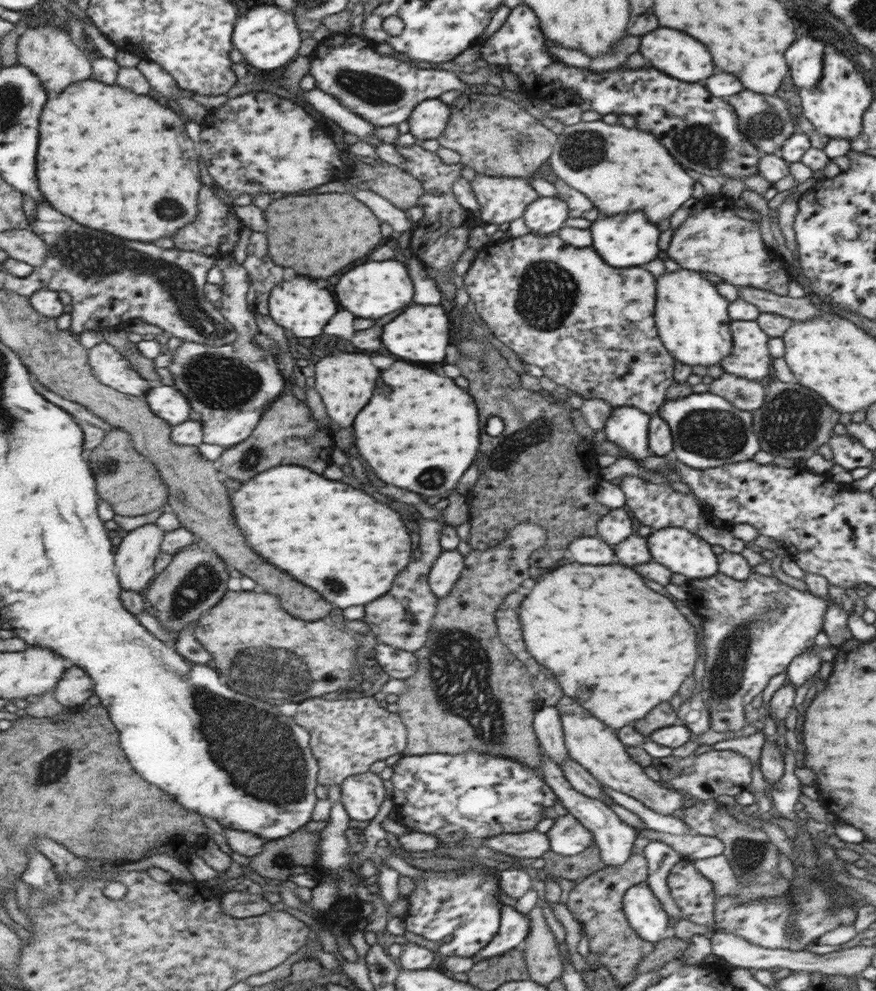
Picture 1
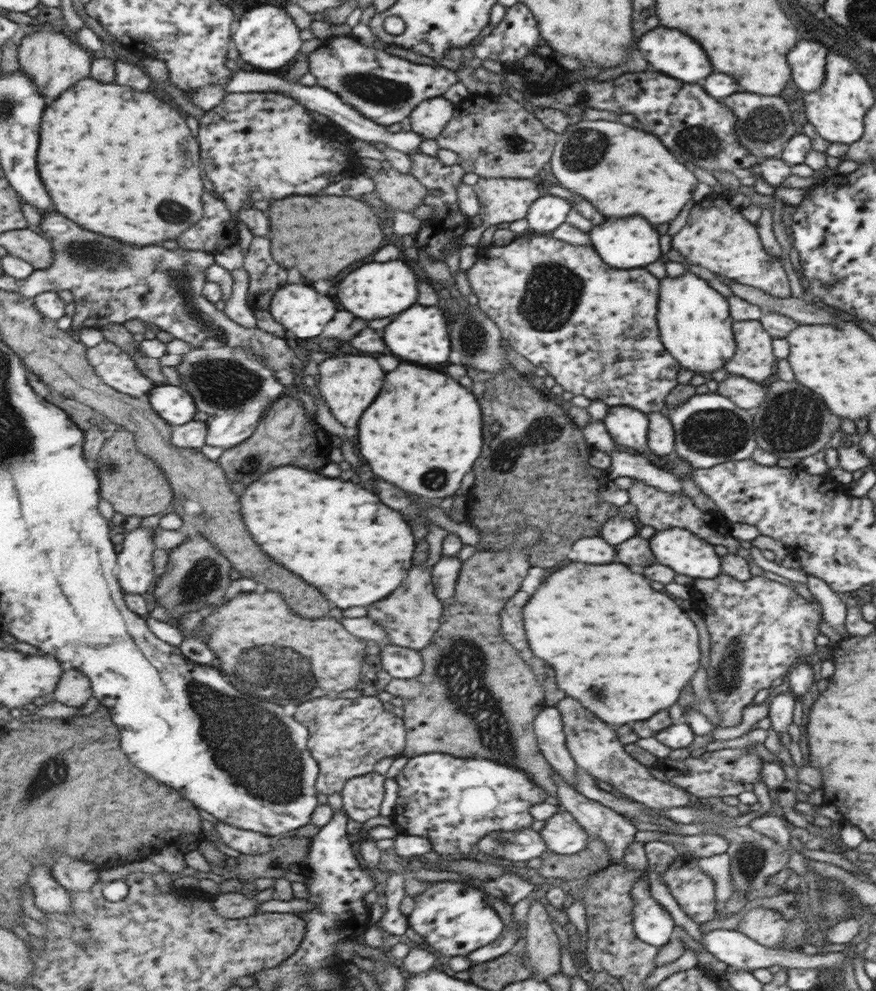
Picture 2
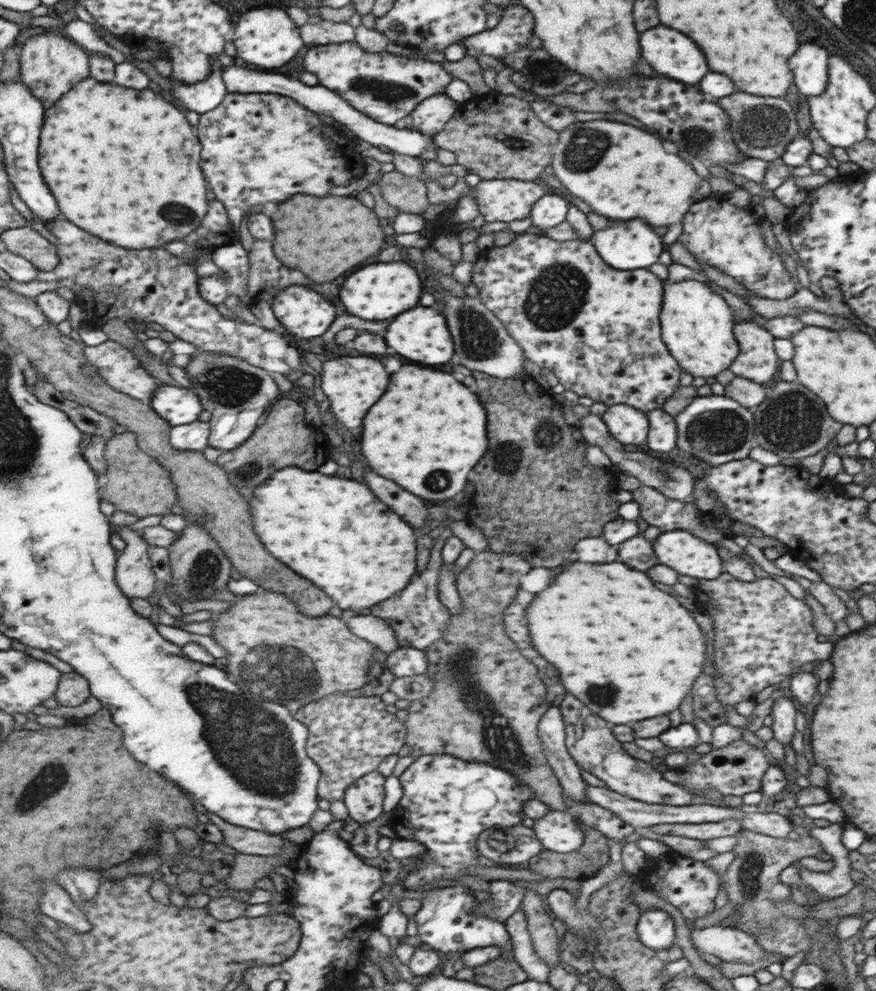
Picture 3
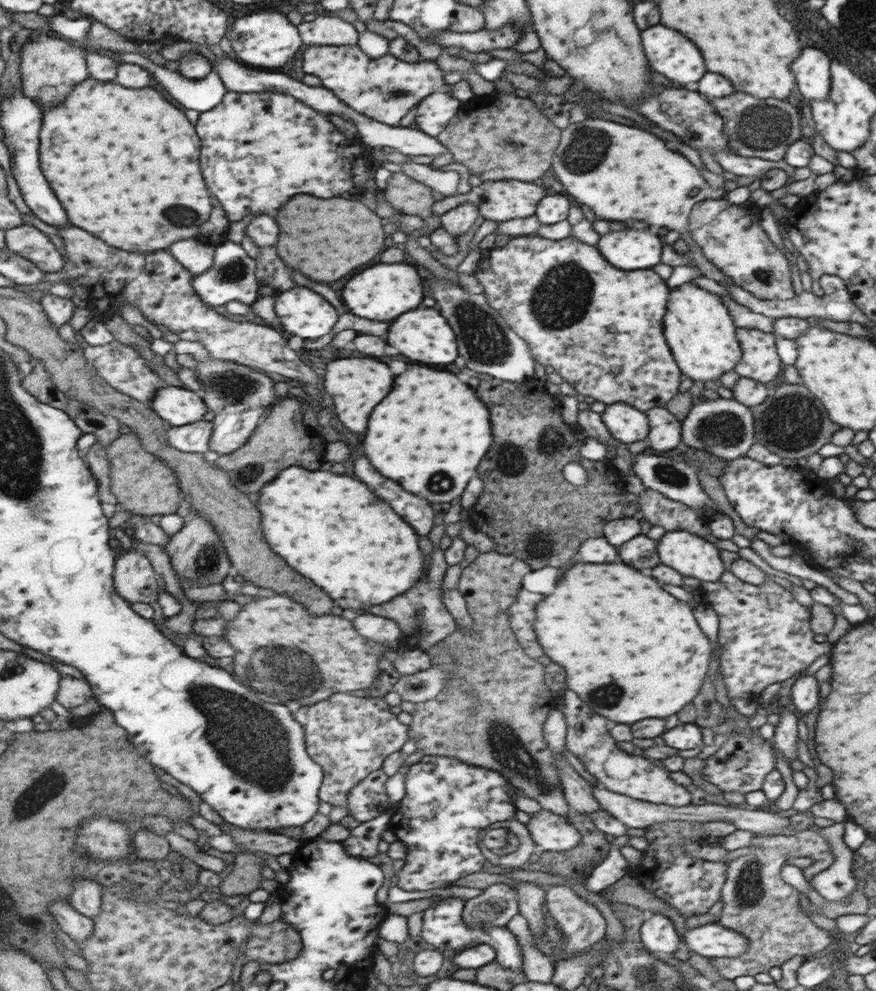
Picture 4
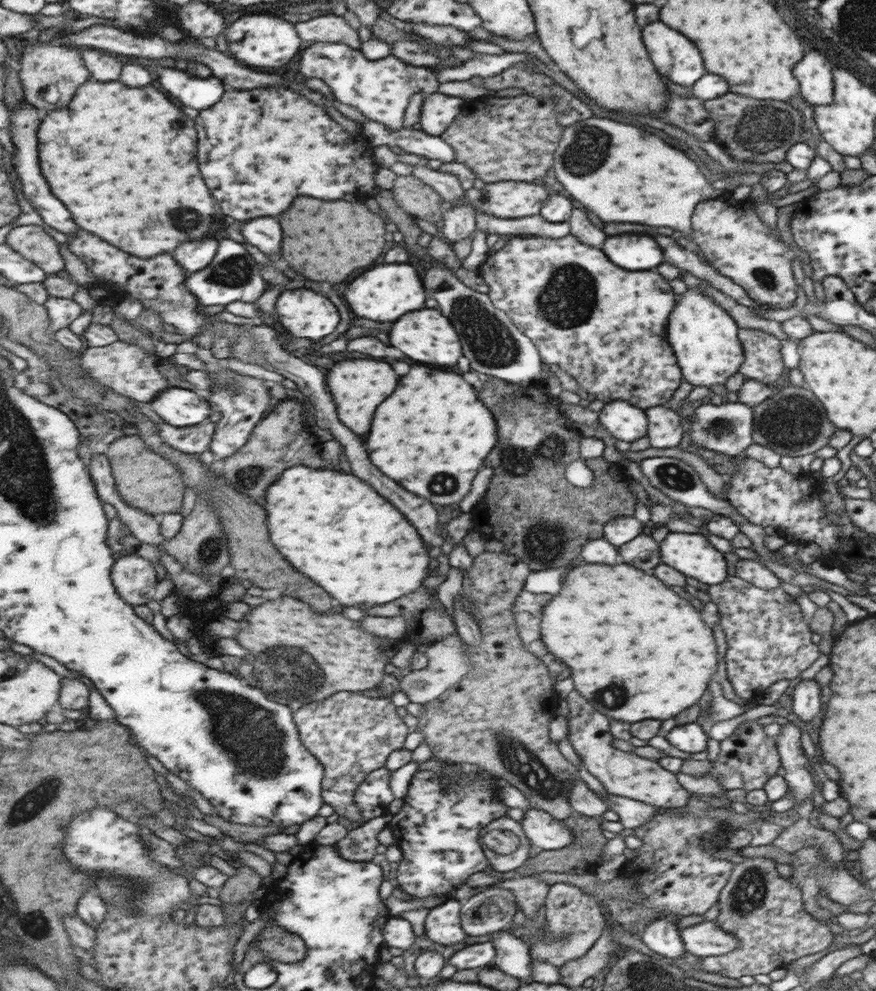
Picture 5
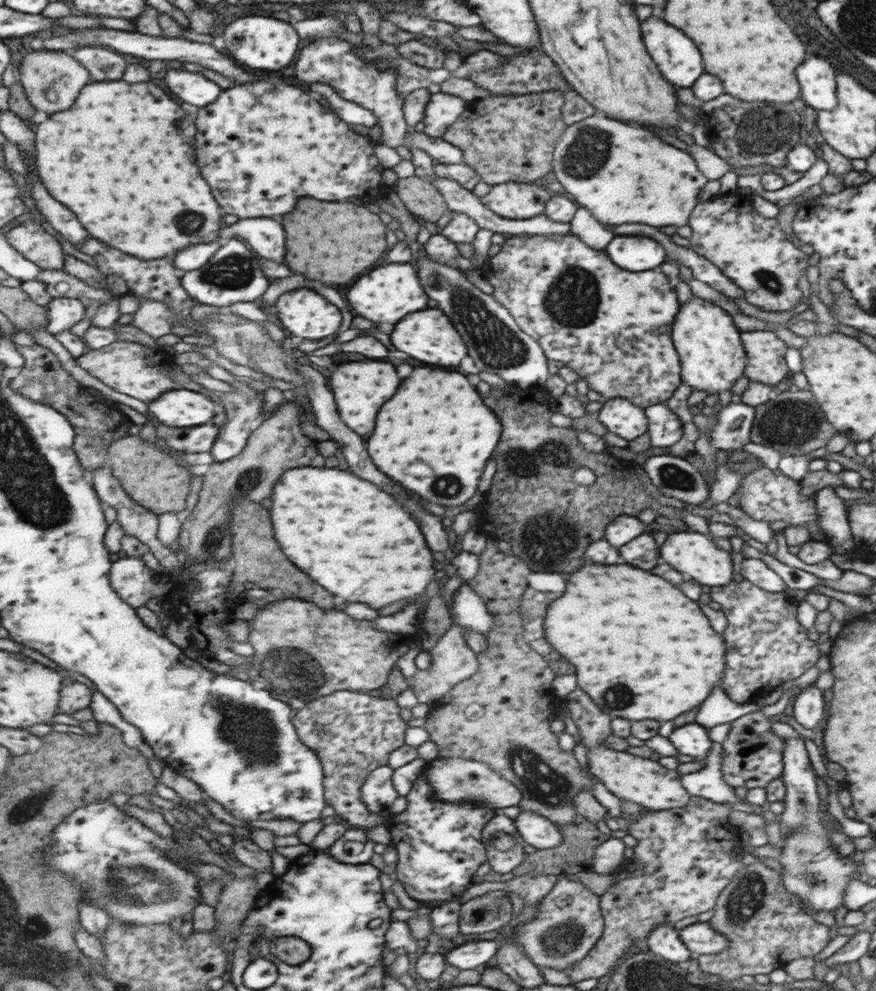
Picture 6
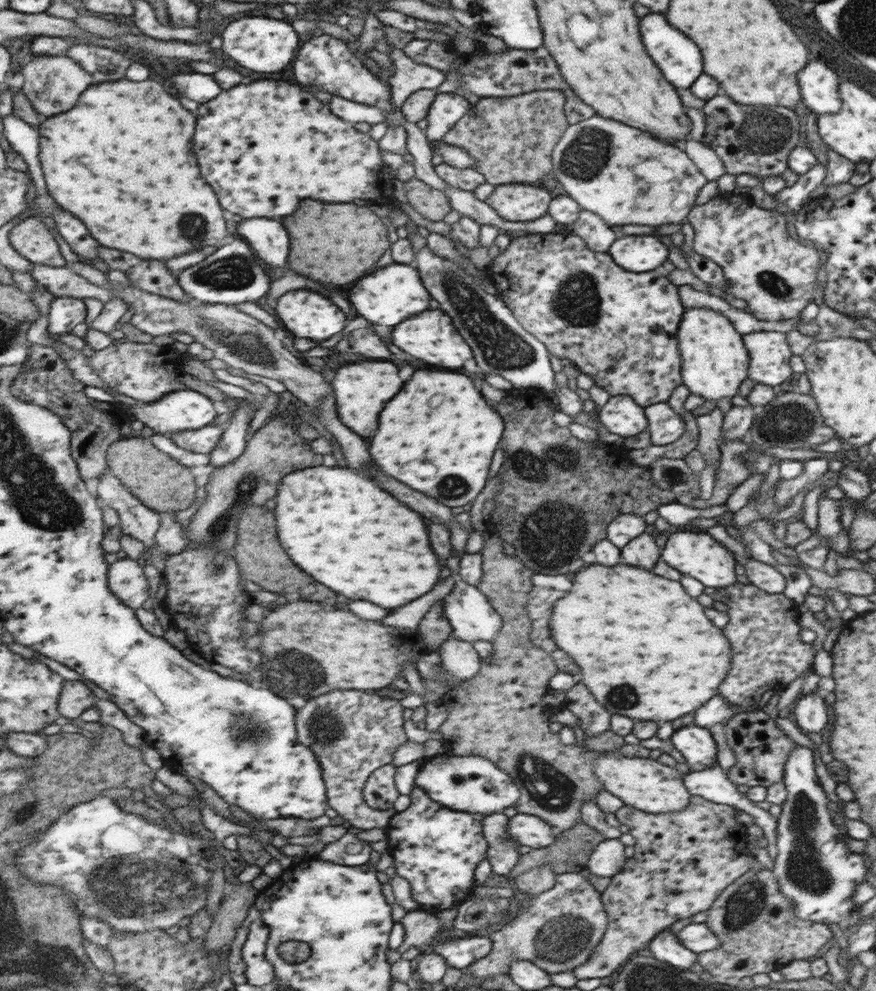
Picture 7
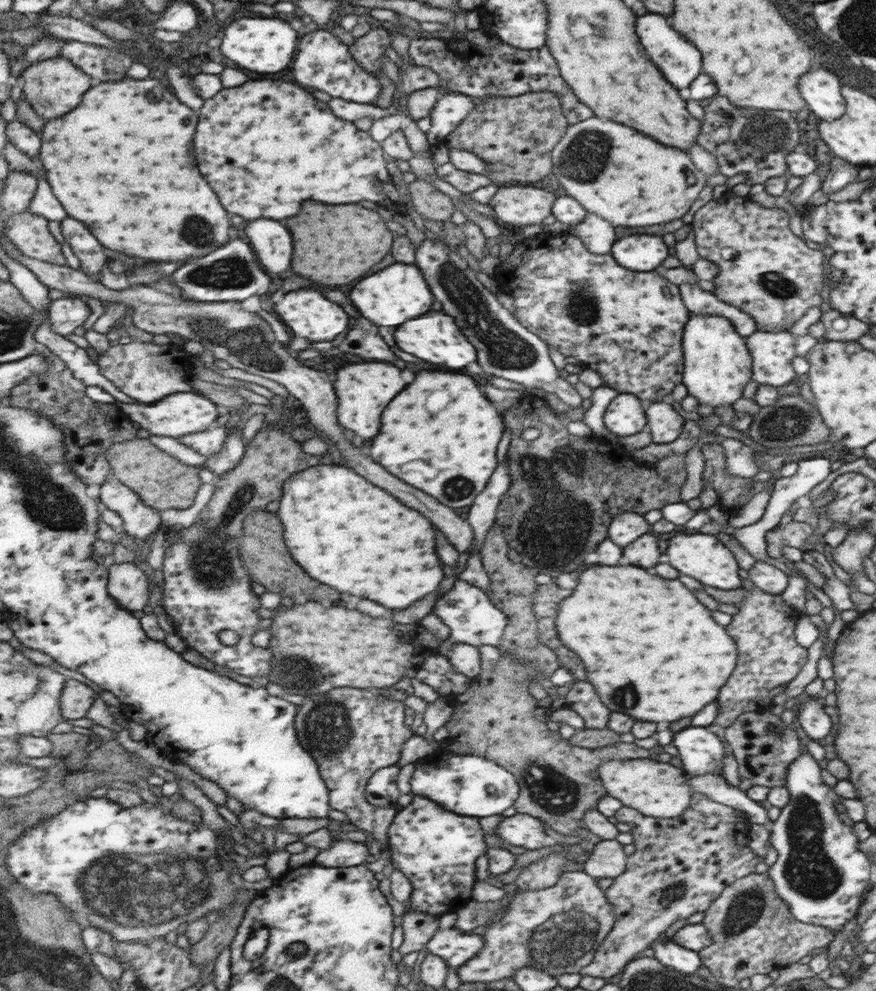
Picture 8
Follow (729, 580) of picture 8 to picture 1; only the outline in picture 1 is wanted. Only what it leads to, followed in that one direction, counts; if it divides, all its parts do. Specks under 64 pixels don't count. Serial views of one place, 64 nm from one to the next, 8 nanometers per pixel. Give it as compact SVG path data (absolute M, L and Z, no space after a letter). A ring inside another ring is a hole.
M667 527L651 530L647 538L649 538L649 554L653 554L653 562L665 566L675 574L683 574L689 579L703 579L713 577L717 572L718 562L715 562L715 554L711 552L709 544L691 531L680 527Z

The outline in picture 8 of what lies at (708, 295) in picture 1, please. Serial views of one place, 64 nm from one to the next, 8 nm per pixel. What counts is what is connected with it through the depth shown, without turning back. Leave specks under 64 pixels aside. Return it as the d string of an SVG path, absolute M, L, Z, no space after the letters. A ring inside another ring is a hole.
M689 313L688 318L681 333L681 384L689 396L698 400L699 405L706 404L713 408L721 404L731 405L741 396L741 388L749 380L749 368L752 368L752 358L749 358L744 337L739 336L723 317Z

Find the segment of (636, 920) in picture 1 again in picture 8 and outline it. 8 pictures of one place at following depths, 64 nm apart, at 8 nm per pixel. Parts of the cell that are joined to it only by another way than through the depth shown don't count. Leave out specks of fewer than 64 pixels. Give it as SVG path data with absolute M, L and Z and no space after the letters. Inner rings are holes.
M671 938L657 939L650 948L653 950L653 958L657 962L684 975L697 974L697 968L701 965L701 959L696 951L674 943Z

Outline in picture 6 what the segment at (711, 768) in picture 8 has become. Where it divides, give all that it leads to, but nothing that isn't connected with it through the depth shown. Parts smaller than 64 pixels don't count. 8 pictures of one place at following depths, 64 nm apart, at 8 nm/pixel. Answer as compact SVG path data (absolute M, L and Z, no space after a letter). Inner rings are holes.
M685 724L675 728L667 740L677 748L681 754L695 757L693 761L703 761L710 750L711 741L707 737L707 729L697 724Z

